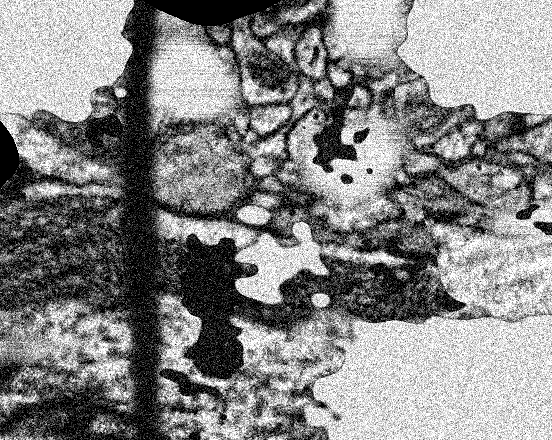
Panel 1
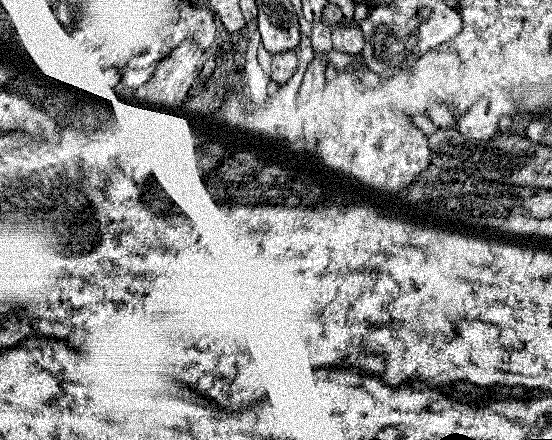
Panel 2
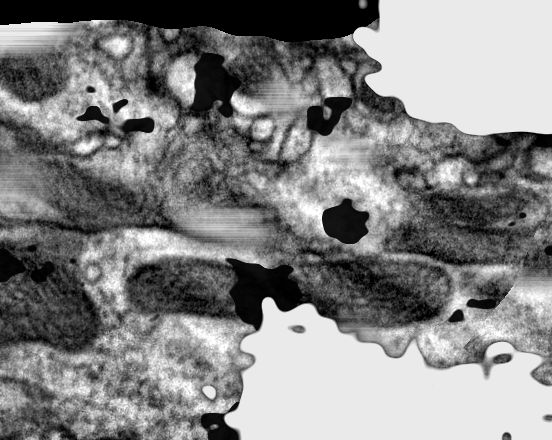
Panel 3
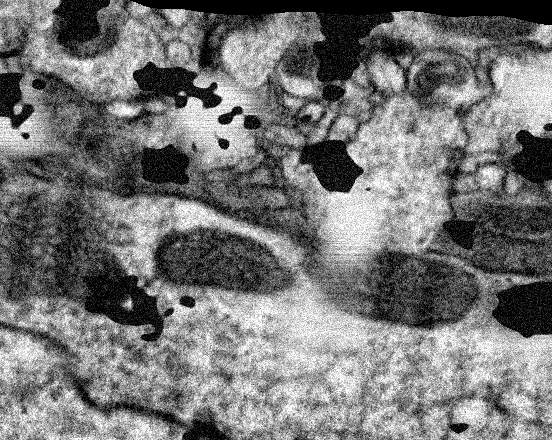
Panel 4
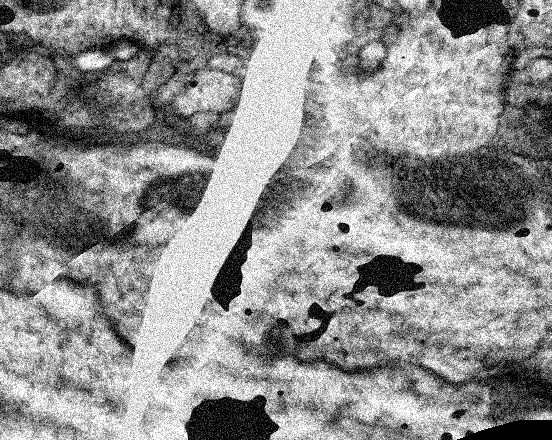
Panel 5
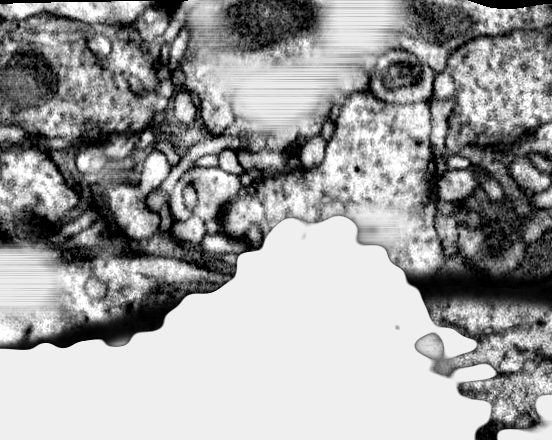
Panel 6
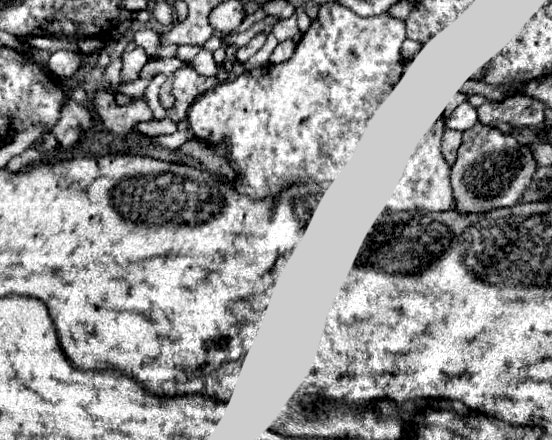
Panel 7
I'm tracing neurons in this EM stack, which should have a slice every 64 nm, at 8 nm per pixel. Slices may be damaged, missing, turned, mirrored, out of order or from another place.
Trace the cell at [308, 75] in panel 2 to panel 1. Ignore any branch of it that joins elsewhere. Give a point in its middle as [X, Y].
[300, 138]

